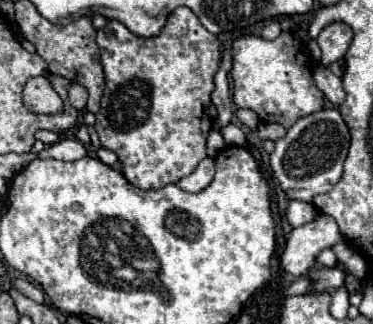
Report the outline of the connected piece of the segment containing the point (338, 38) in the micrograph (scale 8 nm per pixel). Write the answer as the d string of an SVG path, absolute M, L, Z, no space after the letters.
M332 22L320 32L320 36L316 40L322 48L322 64L330 66L332 62L344 58L348 46L352 42L352 30L344 22Z

